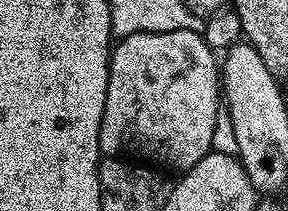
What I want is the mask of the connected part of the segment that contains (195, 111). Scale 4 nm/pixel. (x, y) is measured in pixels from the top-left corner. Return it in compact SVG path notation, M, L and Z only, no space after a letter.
M135 30L124 36L127 37L111 49L109 86L99 131L100 153L107 158L119 158L124 154L135 158L140 152L144 156L142 159L152 165L172 168L175 174L188 172L212 151L213 126L221 107L221 68L216 53L203 41L200 33L189 30Z

